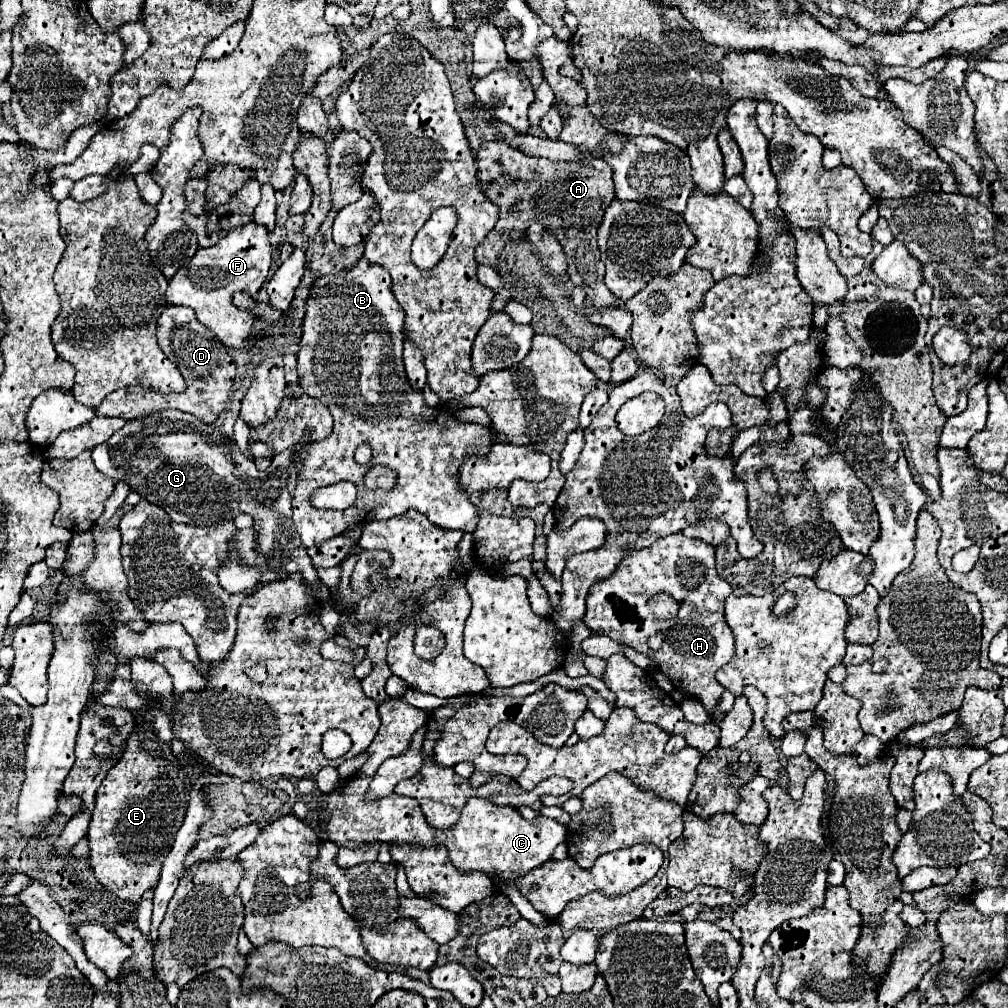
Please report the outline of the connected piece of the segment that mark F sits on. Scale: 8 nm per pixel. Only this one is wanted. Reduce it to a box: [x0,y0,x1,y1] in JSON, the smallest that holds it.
[166,221,272,347]

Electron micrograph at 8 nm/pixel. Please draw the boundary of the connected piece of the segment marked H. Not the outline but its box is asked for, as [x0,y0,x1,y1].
[584,533,734,715]

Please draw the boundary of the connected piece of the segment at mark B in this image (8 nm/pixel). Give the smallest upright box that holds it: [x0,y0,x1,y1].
[292,257,492,547]

